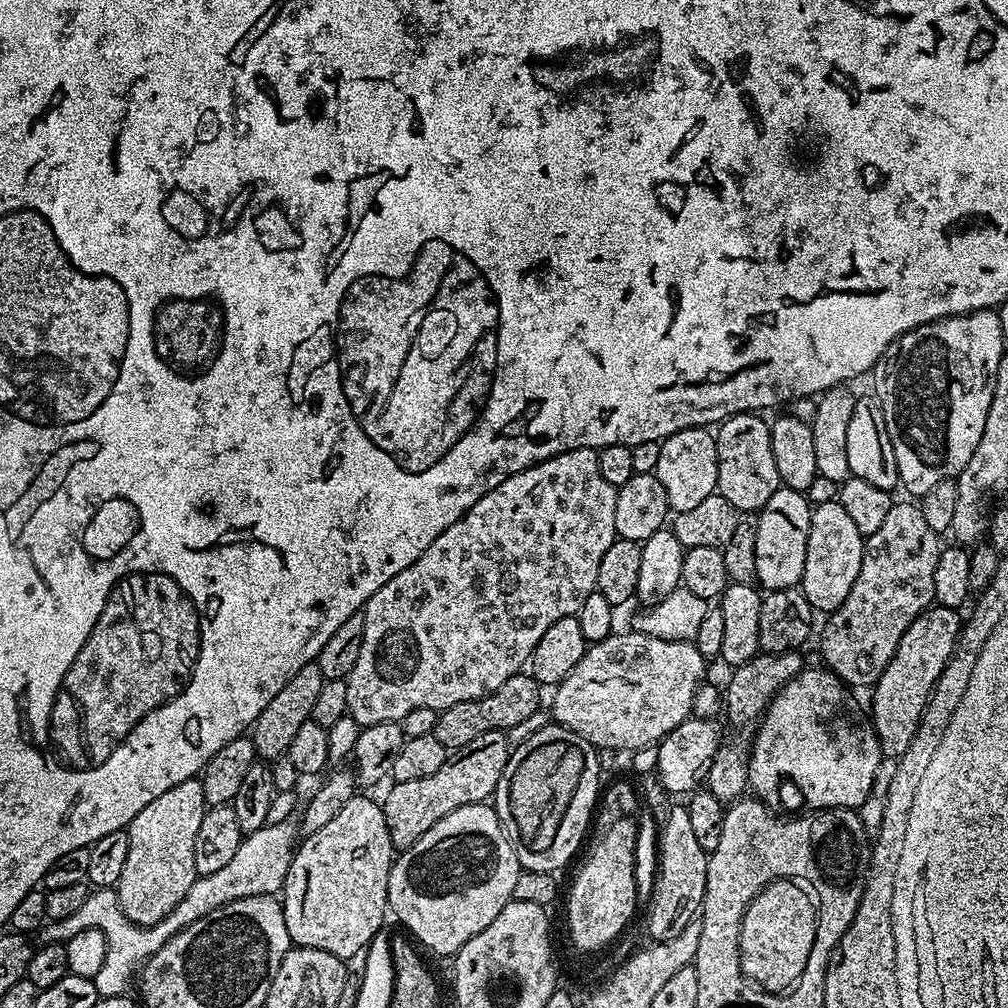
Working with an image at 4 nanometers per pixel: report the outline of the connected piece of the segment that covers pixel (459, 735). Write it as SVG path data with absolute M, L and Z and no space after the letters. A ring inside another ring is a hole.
M521 670L516 675L506 678L498 690L486 694L482 698L474 698L466 702L458 702L454 706L443 709L436 718L434 735L442 746L450 750L463 750L478 734L487 732L504 732L514 726L521 725L526 718L541 711L540 692L542 685L527 671Z

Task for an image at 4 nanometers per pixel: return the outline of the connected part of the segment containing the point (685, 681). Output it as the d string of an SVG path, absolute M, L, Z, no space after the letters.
M617 631L598 643L585 647L584 657L570 670L561 684L555 685L550 716L555 723L586 738L593 748L635 750L659 745L664 737L692 716L692 703L701 688L706 658L698 654L695 643L686 640L663 640L645 632Z

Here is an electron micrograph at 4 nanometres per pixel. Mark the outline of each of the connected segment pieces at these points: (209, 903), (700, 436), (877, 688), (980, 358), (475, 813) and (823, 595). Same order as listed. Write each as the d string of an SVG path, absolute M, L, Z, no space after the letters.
M292 820L268 824L245 835L227 866L222 866L215 874L197 876L190 890L186 890L186 898L182 898L182 902L178 902L178 906L174 906L174 910L170 910L162 922L151 924L148 928L130 922L118 902L115 888L98 888L89 891L86 902L82 902L80 909L70 914L70 918L45 923L38 933L39 939L45 944L59 944L74 938L74 934L79 934L81 930L102 930L102 934L106 934L106 959L102 961L102 970L98 970L92 980L96 994L100 998L123 996L131 984L133 987L134 977L150 957L158 954L158 950L162 950L162 946L166 946L174 934L190 926L190 922L198 922L198 918L206 918L210 910L218 910L235 900L279 893L286 882L297 844L298 828Z
M707 427L687 428L670 434L660 445L658 466L654 474L666 490L668 507L673 513L699 506L705 498L710 498L717 491L718 450L715 435Z
M933 606L926 609L918 618L914 618L906 634L902 634L902 642L898 642L898 650L894 650L894 658L890 658L886 670L882 670L882 674L871 689L873 692L870 723L872 729L876 731L881 753L885 757L898 758L906 754L910 742L914 742L920 720L924 717L924 710L928 707L928 700L932 696L932 689L940 680L944 667L948 665L948 660L956 650L956 641L959 640L962 631L962 616L960 615L961 613L955 608Z
M984 309L982 311L974 311L966 315L960 316L949 316L946 319L935 320L934 323L926 323L920 327L916 327L912 331L908 331L906 334L895 340L890 347L884 352L884 355L880 357L880 361L875 364L870 373L870 379L872 379L872 384L876 387L876 392L874 392L874 399L879 402L882 414L886 418L886 430L890 434L890 446L894 446L894 462L898 462L898 474L900 475L899 487L901 489L905 488L906 491L912 495L912 498L919 498L926 494L926 490L931 490L933 486L938 486L938 482L943 480L950 480L960 475L960 472L966 466L966 462L970 462L970 454L974 454L974 446L978 446L978 438L982 438L982 429L986 426L986 410L990 410L990 398L994 394L994 378L998 374L998 362L1002 358L1002 354L1006 351L1006 337L1002 334L1001 322L998 321L997 311L995 309Z
M488 802L467 804L434 822L414 846L403 849L393 859L388 879L388 906L391 915L396 915L417 941L420 939L430 951L440 956L451 957L463 944L470 942L474 934L486 930L486 926L502 914L502 906L512 901L514 882L518 882L521 870L495 807Z
M839 499L815 505L810 518L810 538L806 542L806 566L799 587L817 613L831 614L850 594L858 570L862 570L865 537L842 510Z

